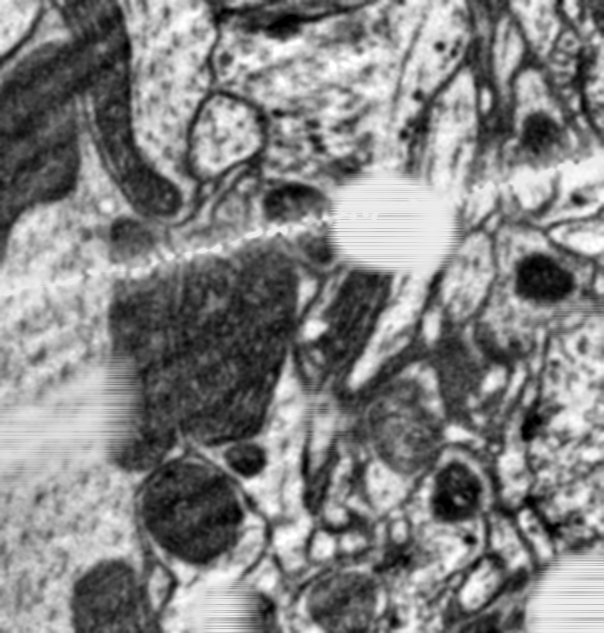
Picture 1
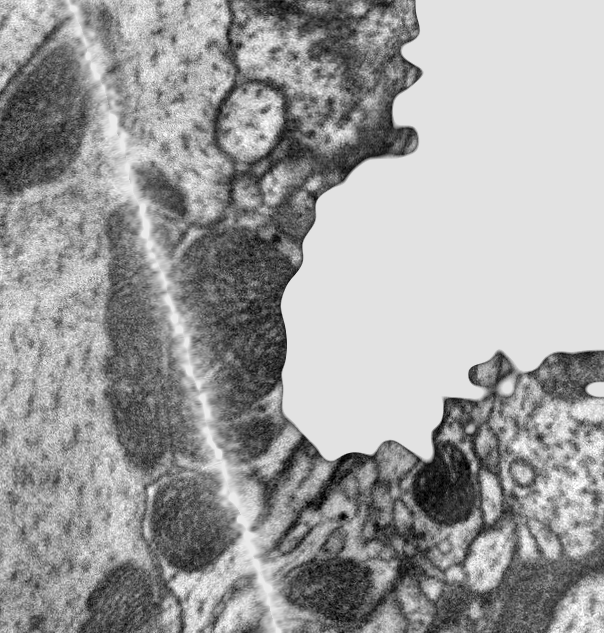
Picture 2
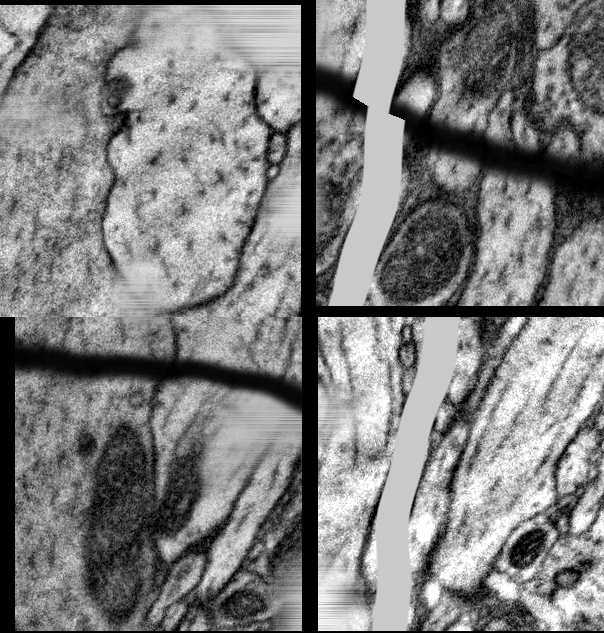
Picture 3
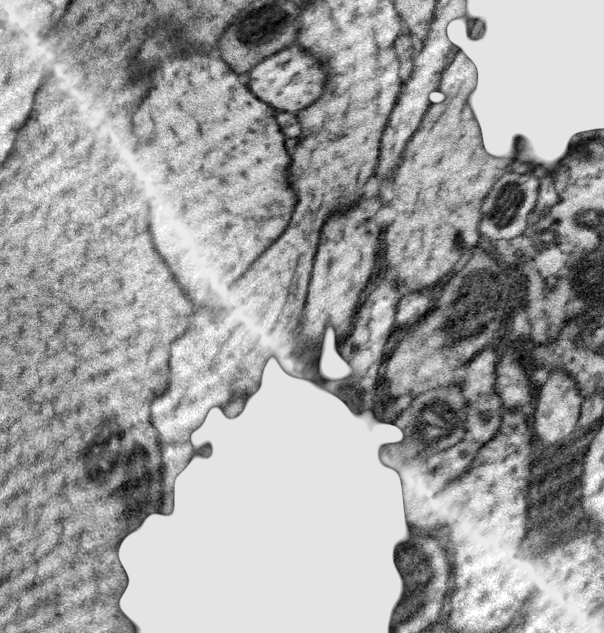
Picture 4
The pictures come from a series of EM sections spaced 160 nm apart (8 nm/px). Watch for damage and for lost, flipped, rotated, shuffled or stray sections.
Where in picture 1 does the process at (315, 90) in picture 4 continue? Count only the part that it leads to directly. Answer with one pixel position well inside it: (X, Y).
(226, 133)

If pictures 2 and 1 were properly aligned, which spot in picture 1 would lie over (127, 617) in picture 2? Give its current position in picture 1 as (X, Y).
(117, 591)

